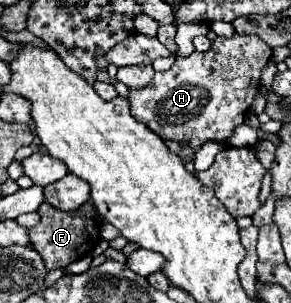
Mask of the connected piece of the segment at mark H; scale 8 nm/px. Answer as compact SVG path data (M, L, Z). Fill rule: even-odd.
M234 32L232 38L216 38L208 52L192 52L188 56L178 56L170 70L156 72L152 82L144 86L144 90L132 90L128 94L132 116L146 124L152 132L158 136L164 136L174 142L188 142L192 150L196 152L204 142L216 140L224 142L232 136L234 128L244 122L244 116L248 114L248 108L252 104L254 94L260 86L260 70L266 66L266 62L272 56L272 48L266 46L258 34L238 34Z

